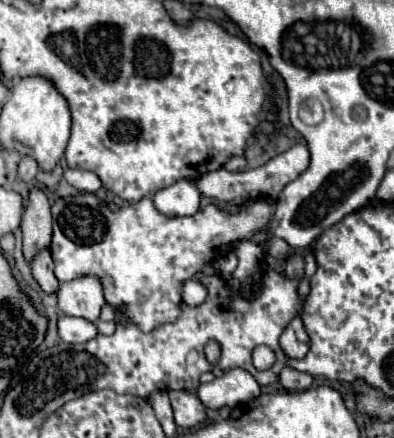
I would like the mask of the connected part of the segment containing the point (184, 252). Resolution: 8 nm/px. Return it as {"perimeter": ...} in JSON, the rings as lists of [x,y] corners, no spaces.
{"perimeter":[[[77,194],[67,198],[57,198],[51,206],[53,210],[53,242],[51,242],[51,256],[55,262],[55,276],[59,282],[69,282],[81,276],[95,276],[103,286],[105,304],[131,318],[135,326],[143,332],[151,332],[161,324],[175,322],[181,310],[181,290],[183,282],[195,278],[205,270],[205,266],[213,264],[219,256],[233,252],[237,240],[247,240],[263,230],[267,230],[275,204],[261,198],[249,204],[239,206],[237,212],[225,210],[221,204],[207,204],[199,208],[193,216],[167,216],[155,208],[151,196],[139,200],[133,206],[115,208],[111,210],[105,200],[95,194]]]}

